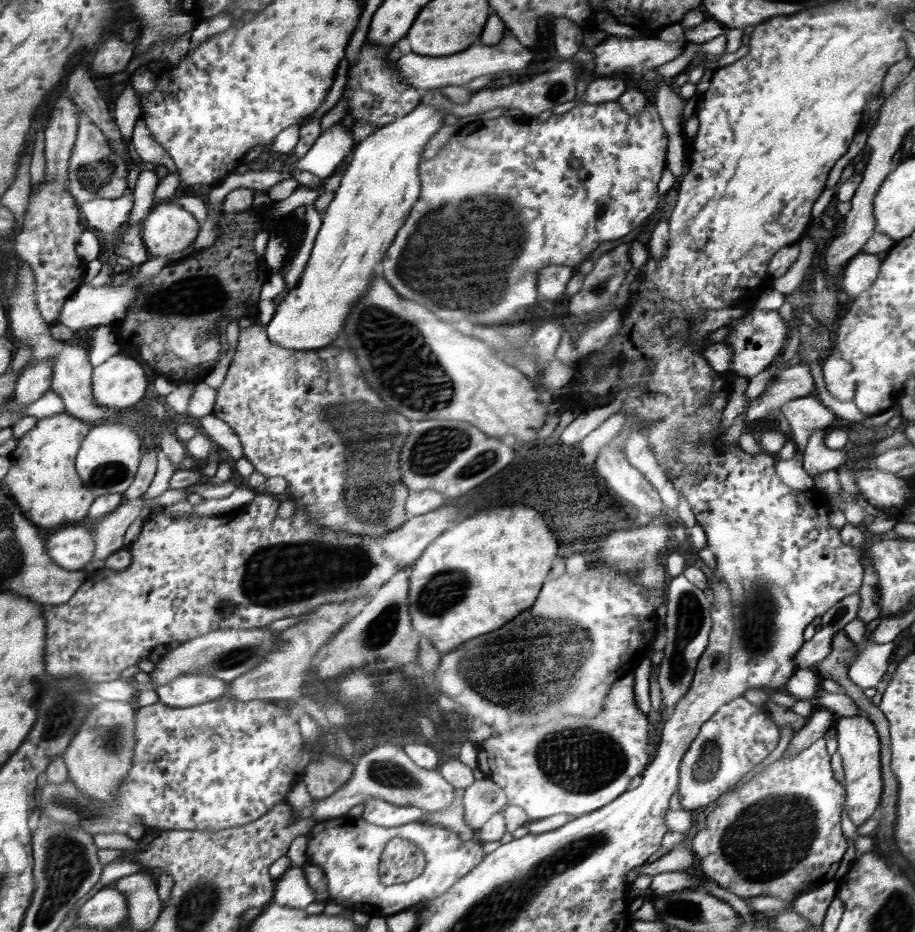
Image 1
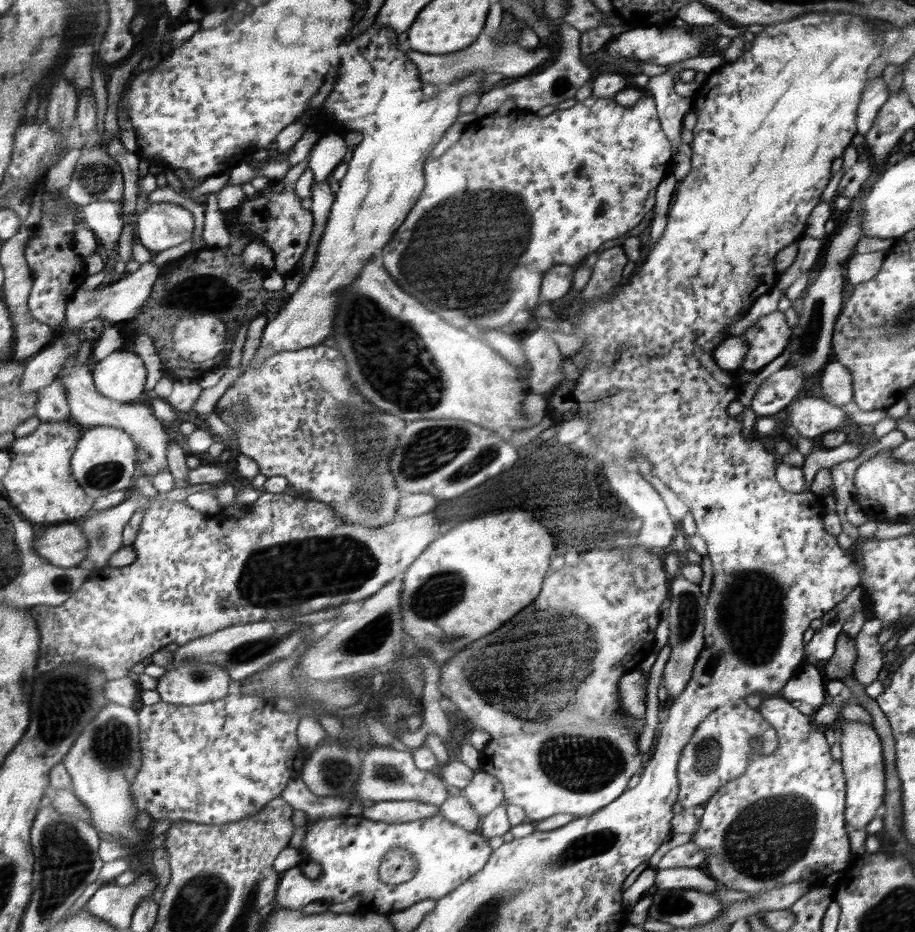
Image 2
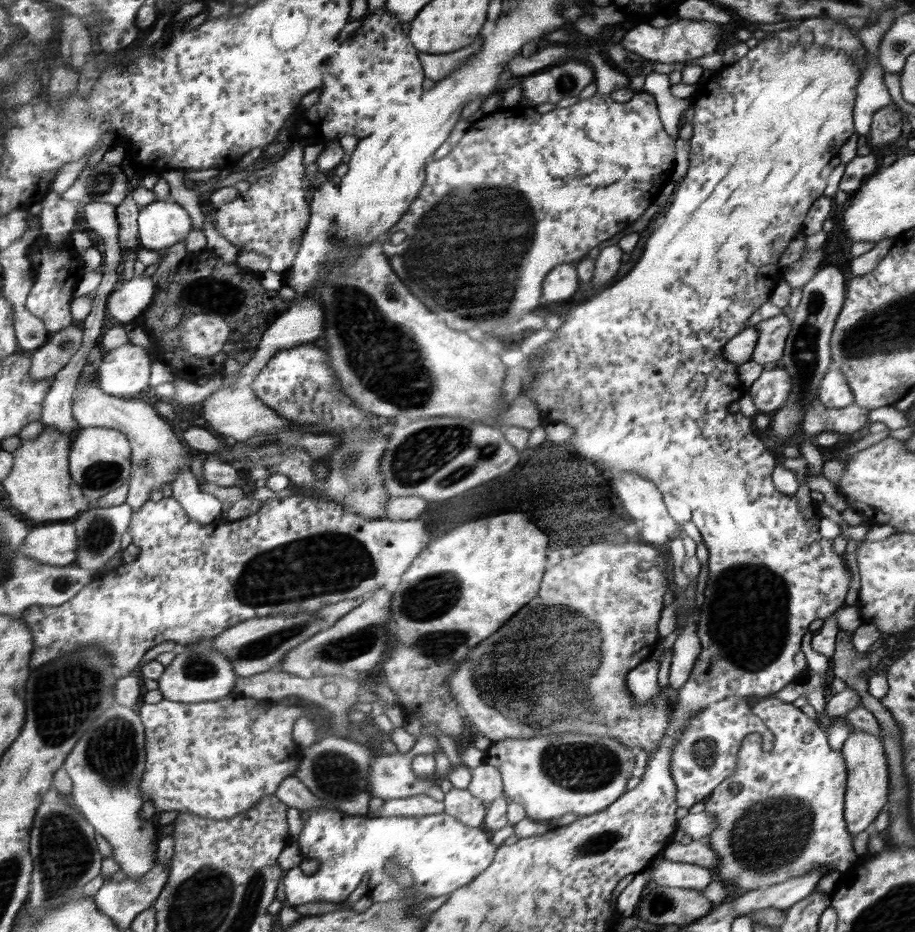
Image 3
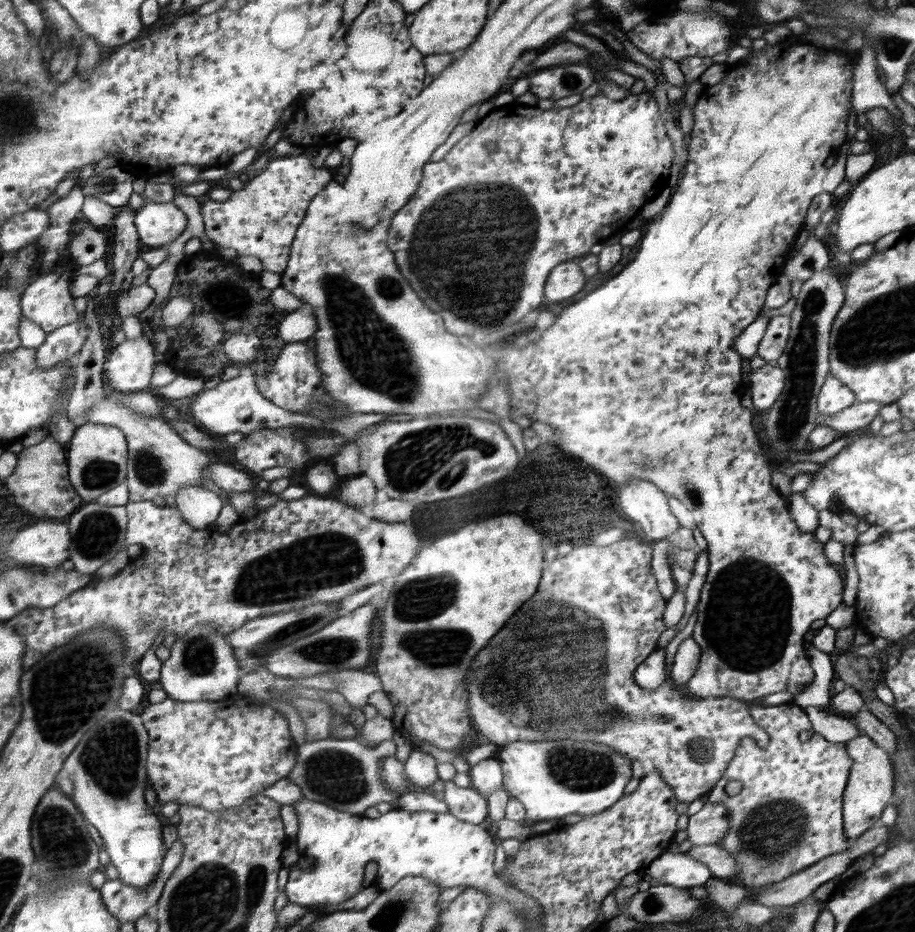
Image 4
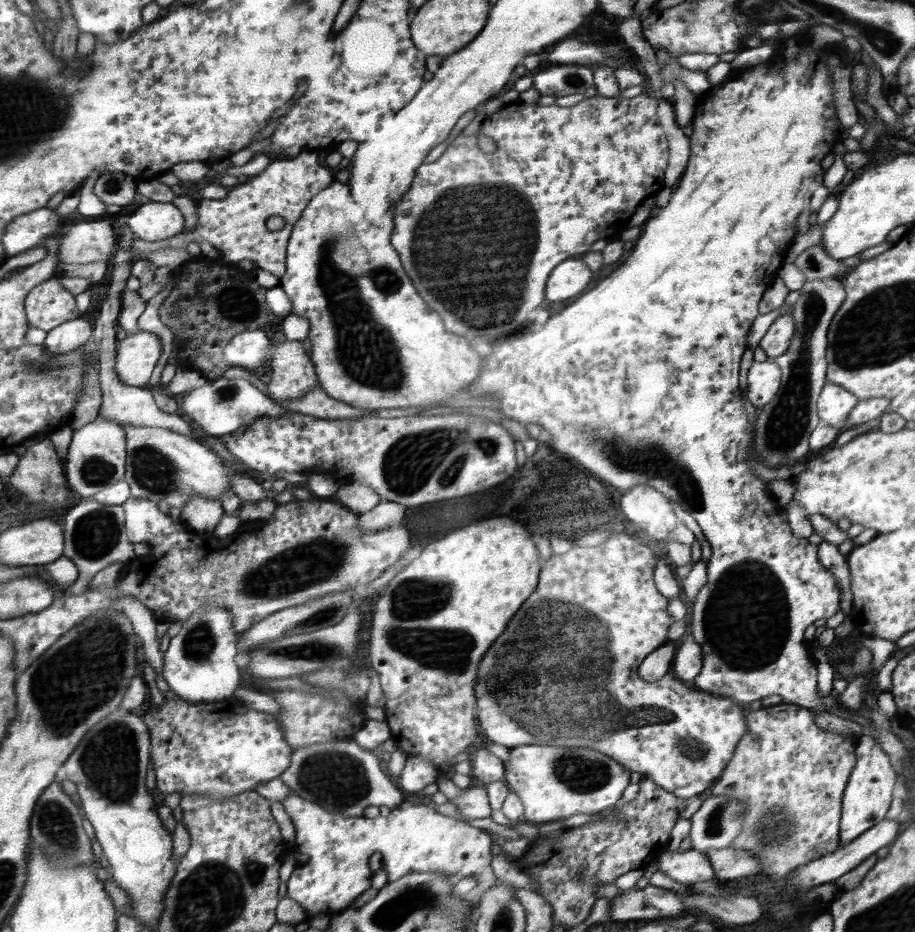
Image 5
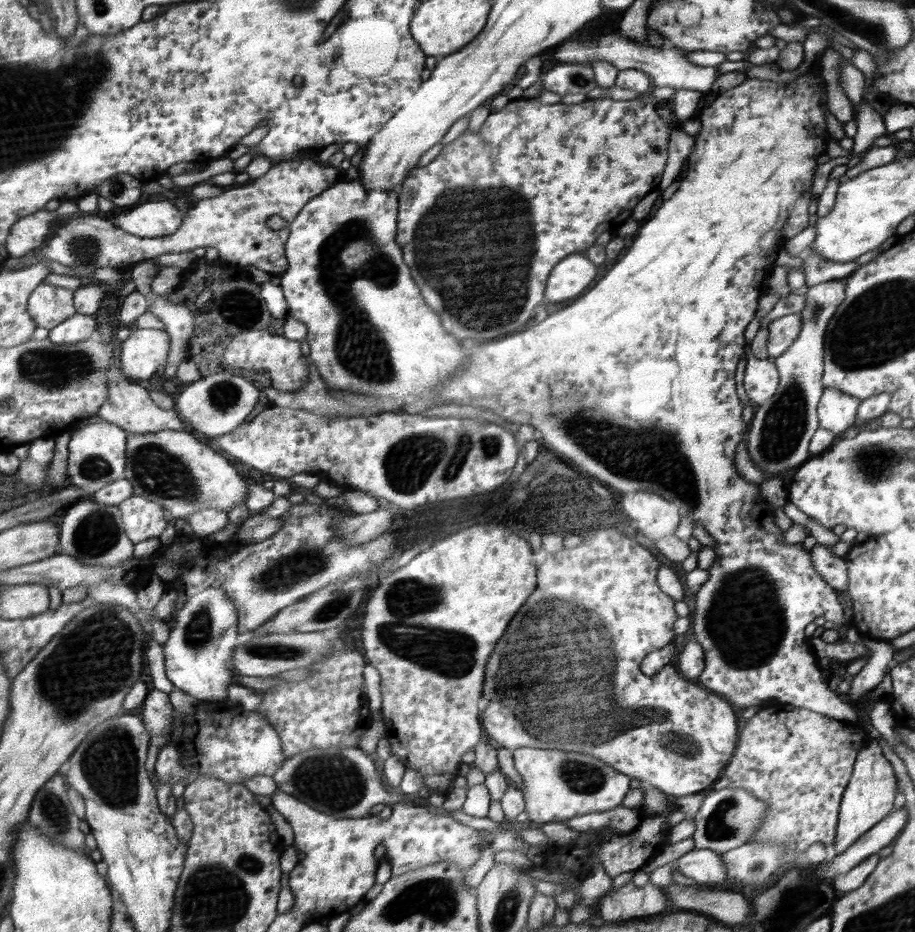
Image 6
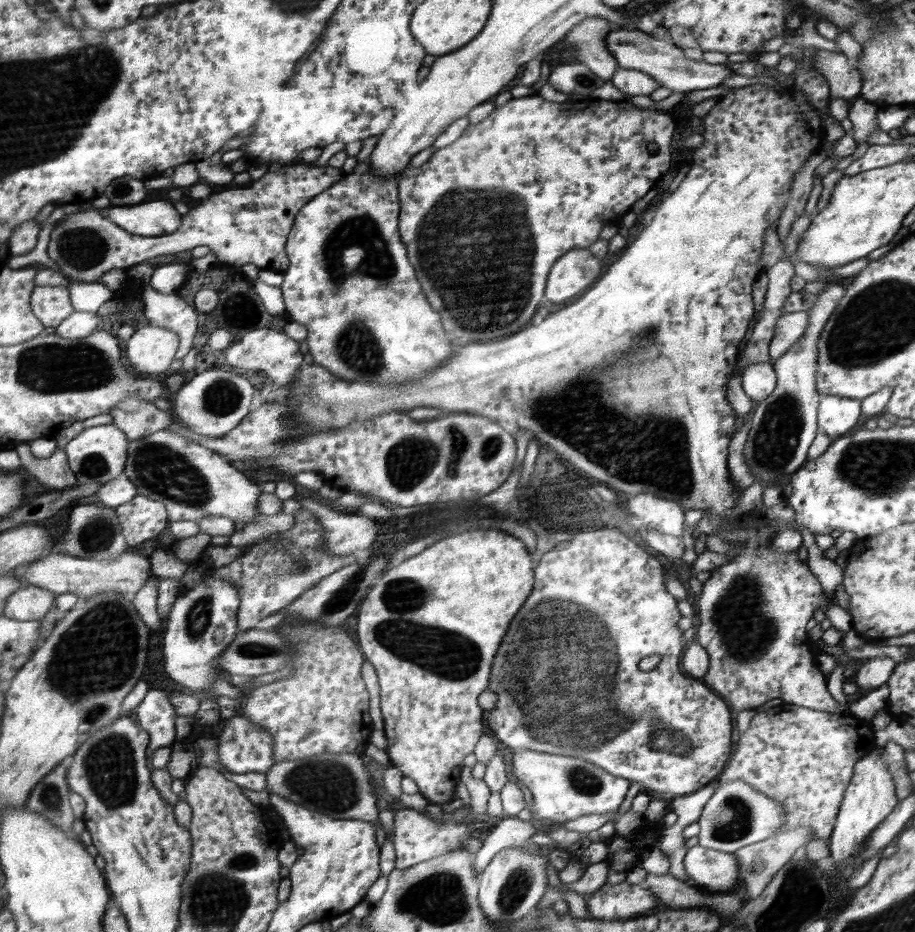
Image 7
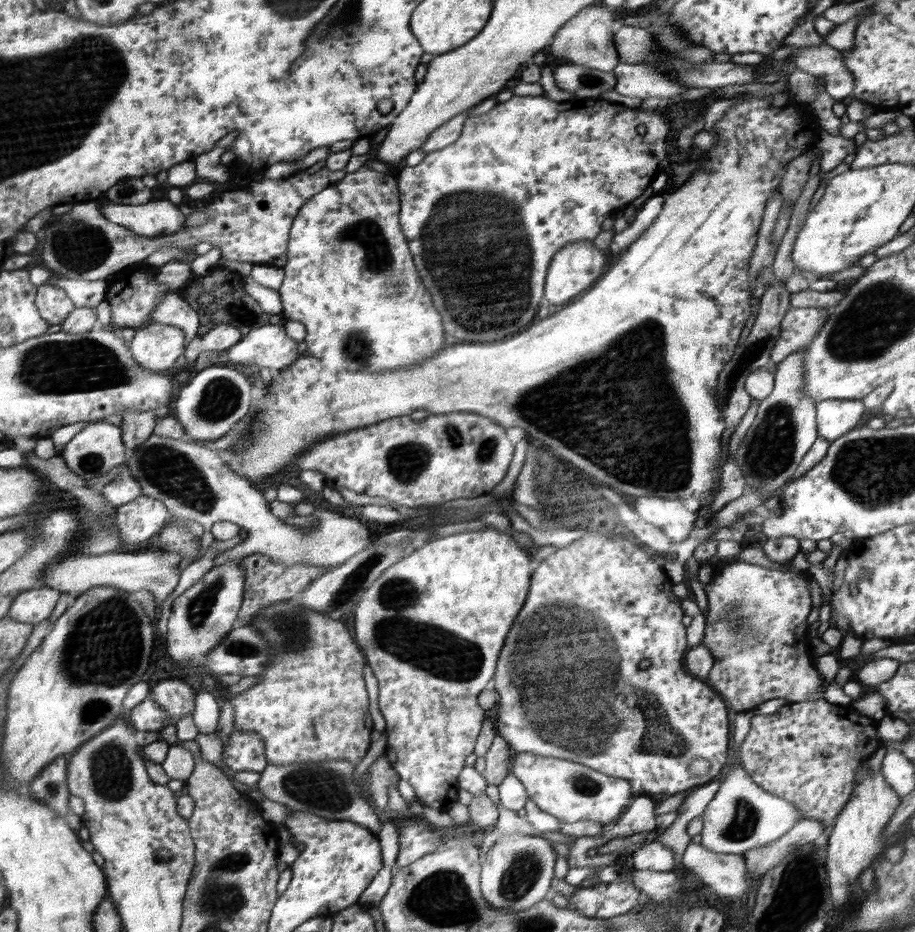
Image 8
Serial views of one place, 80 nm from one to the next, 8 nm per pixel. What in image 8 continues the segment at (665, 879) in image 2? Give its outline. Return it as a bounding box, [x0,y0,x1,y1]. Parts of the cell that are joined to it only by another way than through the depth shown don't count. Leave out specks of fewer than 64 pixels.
[682,844,752,902]

